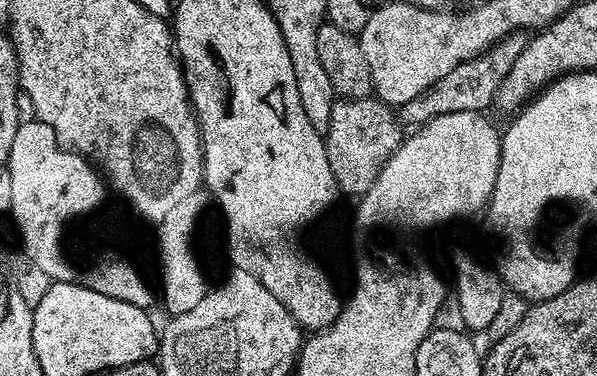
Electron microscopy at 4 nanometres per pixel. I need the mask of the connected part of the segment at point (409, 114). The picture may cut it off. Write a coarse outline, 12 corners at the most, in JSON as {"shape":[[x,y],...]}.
{"shape":[[512,31],[397,108],[401,124],[489,110],[528,44]]}

